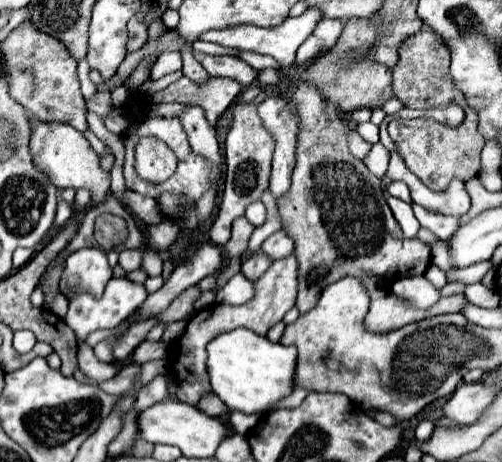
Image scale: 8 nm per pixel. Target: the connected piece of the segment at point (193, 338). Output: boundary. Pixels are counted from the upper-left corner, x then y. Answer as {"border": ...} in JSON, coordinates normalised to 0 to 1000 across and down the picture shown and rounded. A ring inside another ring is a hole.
{"border":[[[576,552],[560,565],[544,565],[540,578],[528,587],[528,595],[512,608],[512,630],[504,639],[504,647],[496,647],[496,656],[484,660],[424,660],[420,669],[404,669],[392,673],[376,699],[369,721],[357,729],[353,747],[345,742],[341,755],[341,807],[353,820],[353,851],[349,864],[353,868],[369,868],[369,872],[392,872],[400,868],[400,859],[420,855],[420,829],[412,820],[412,742],[420,734],[428,734],[440,721],[476,712],[476,708],[492,708],[500,716],[508,716],[512,725],[532,725],[532,716],[552,703],[564,682],[588,660],[588,643],[592,643],[592,561],[588,552]]]}

